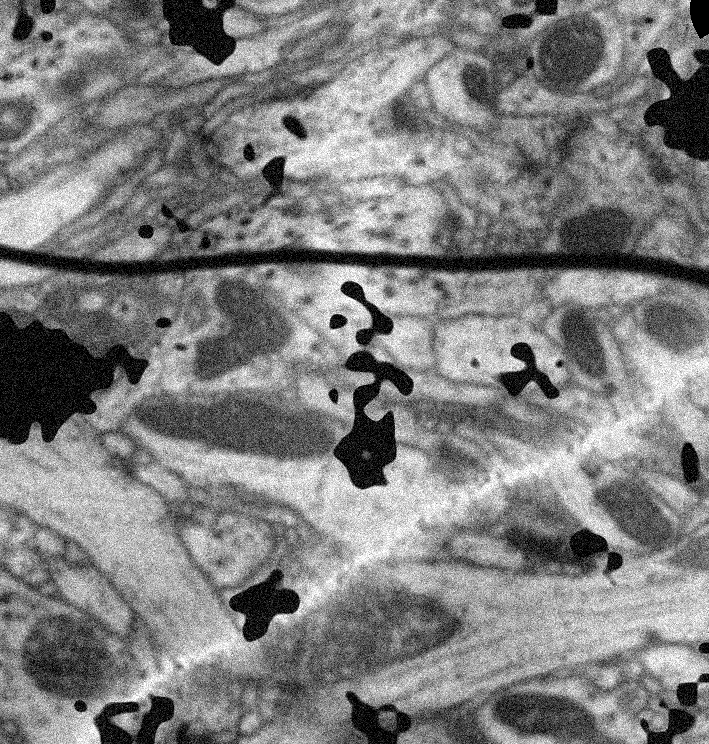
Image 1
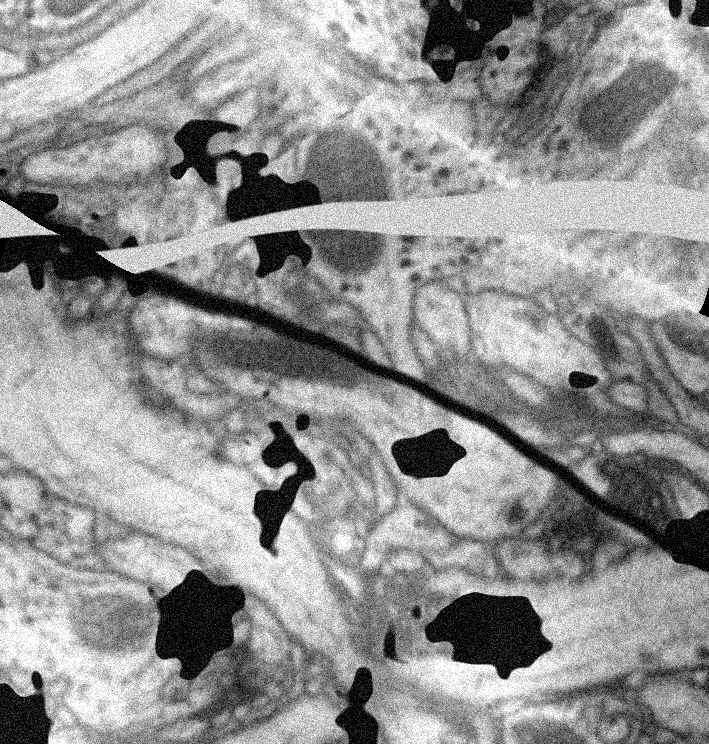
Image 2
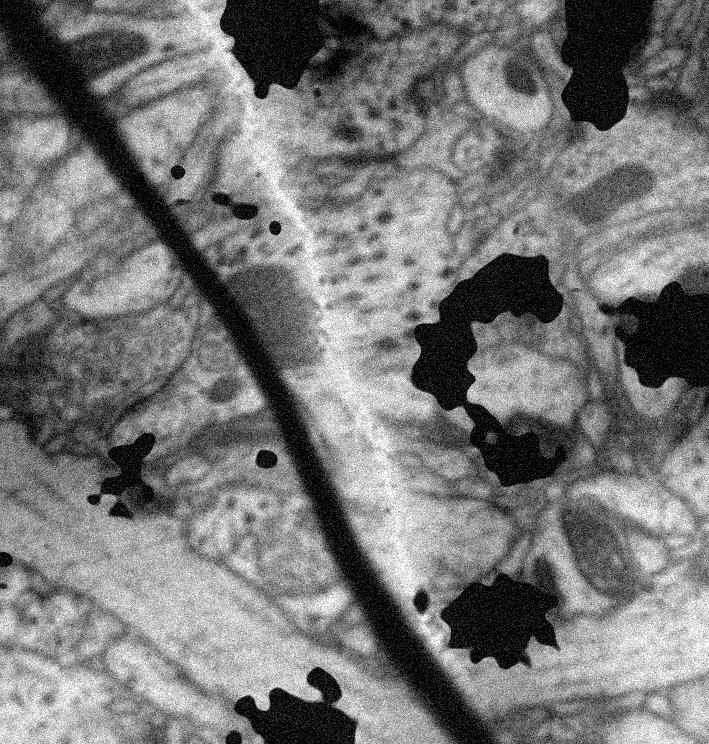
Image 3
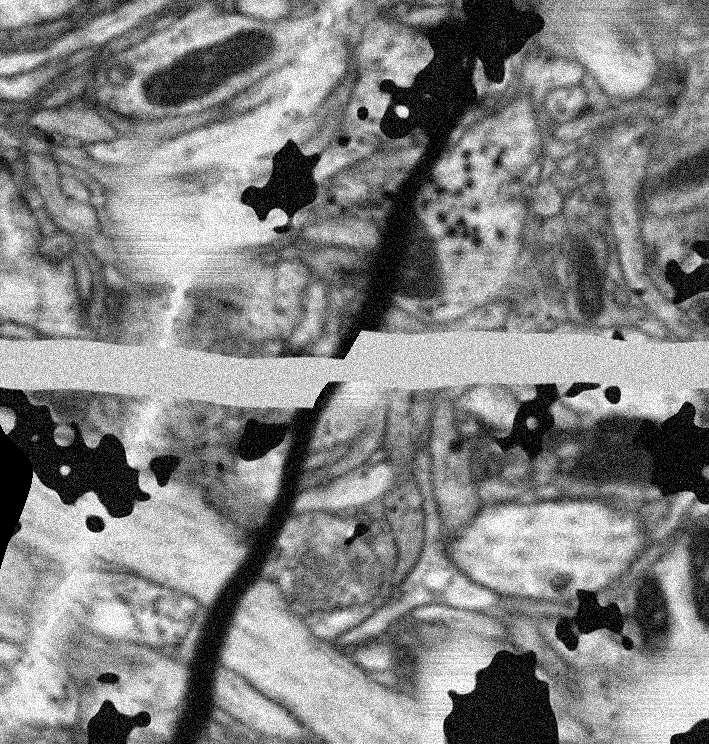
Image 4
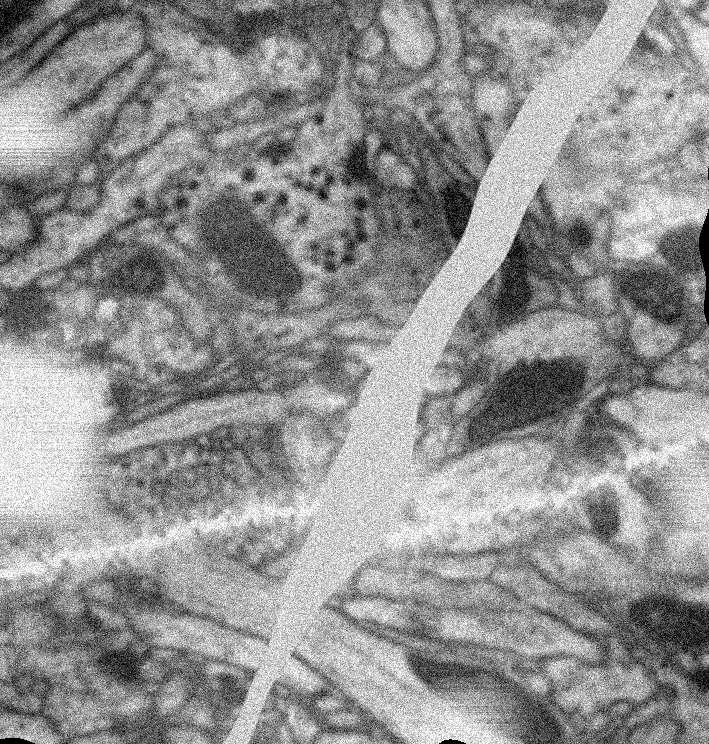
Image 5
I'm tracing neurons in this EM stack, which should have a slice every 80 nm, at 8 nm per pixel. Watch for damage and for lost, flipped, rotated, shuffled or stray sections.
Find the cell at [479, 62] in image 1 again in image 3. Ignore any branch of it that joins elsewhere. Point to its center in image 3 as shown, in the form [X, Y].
[498, 81]

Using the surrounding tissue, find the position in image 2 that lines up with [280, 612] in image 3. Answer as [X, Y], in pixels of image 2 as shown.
[306, 533]

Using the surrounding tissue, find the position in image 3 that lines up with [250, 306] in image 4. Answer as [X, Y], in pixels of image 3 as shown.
[153, 356]

